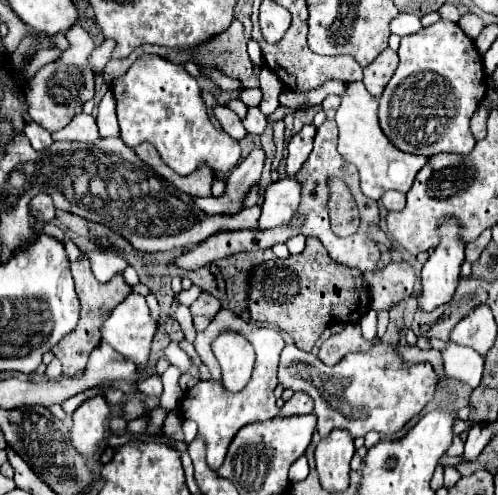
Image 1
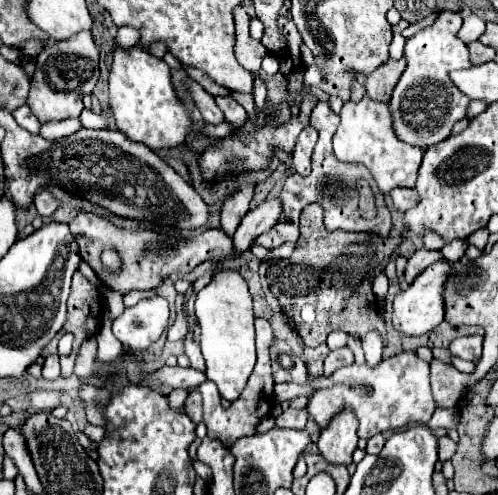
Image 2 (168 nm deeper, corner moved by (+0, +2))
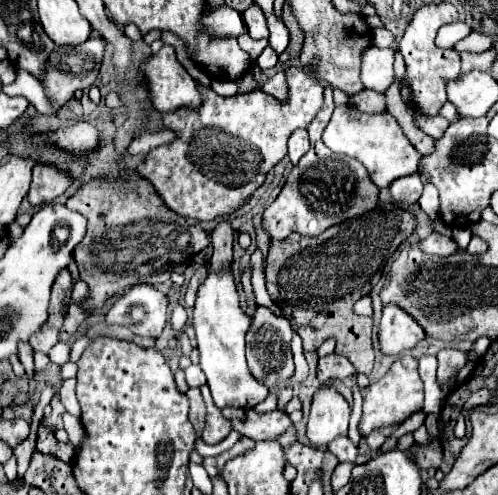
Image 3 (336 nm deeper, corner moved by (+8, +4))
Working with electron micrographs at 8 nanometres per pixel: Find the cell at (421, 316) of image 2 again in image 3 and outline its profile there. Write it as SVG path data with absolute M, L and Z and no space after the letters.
M396 304L384 306L380 328L378 328L380 348L384 354L398 356L398 354L414 348L424 336L426 334L422 330L422 326L408 312L404 312Z

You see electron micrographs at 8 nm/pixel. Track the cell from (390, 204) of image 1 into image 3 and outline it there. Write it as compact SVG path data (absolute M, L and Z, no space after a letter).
M412 174L412 176L404 176L396 182L392 182L392 186L388 190L398 204L410 206L410 204L416 204L422 196L422 182L420 182L418 174Z

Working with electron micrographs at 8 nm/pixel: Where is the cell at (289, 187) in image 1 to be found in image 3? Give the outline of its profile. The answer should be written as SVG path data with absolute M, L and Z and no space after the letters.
M230 266L214 272L208 272L208 278L202 282L196 294L196 304L192 308L192 328L196 332L196 342L200 350L200 368L208 378L208 386L218 408L252 408L268 396L268 388L256 378L252 378L246 356L244 356L244 336L250 328L252 318L240 308L238 288L232 276Z

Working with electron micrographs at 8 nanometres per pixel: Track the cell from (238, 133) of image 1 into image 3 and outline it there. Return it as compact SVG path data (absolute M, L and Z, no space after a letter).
M162 46L162 50L142 62L140 68L150 82L152 102L160 112L200 106L202 96L198 84L176 60L172 46Z

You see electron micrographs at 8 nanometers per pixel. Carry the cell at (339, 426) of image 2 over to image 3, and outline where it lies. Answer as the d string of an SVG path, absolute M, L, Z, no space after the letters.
M334 388L318 390L312 400L312 410L306 428L310 444L316 448L326 448L338 436L346 436L348 420L350 406L346 398Z

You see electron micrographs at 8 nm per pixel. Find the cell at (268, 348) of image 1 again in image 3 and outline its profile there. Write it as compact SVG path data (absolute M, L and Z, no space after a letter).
M206 384L200 390L202 390L206 406L206 426L204 426L202 438L204 438L206 444L218 444L218 442L222 442L230 434L232 420L224 418L222 412L216 408L210 389Z

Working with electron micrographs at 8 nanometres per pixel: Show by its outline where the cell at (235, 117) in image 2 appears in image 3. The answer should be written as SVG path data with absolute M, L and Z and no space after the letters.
M298 68L286 70L288 80L288 92L290 98L286 104L280 104L274 100L274 96L268 96L262 90L252 90L248 94L236 94L230 98L218 96L212 88L200 86L202 94L202 106L196 110L176 110L162 114L164 126L176 132L176 140L168 146L158 146L148 152L146 160L138 166L138 172L148 178L158 194L162 196L164 204L174 210L180 216L190 216L196 220L214 220L216 216L228 216L232 210L242 206L254 190L264 182L270 168L278 164L286 156L286 142L290 134L296 128L306 128L316 112L322 106L322 92L324 88L310 76L306 76Z

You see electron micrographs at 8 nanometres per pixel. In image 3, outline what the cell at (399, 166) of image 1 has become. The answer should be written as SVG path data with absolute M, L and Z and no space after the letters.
M352 104L334 108L332 120L328 122L328 126L322 134L322 140L332 152L350 156L350 158L356 158L358 162L362 162L366 166L372 182L378 188L388 188L394 180L416 174L420 158L422 158L422 154L404 136L402 128L394 116L390 116L388 112L364 114L364 112L358 112Z

